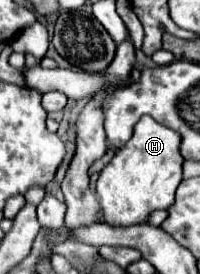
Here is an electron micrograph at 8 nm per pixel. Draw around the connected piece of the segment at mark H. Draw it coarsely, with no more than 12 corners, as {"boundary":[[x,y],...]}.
{"boundary":[[149,115],[97,179],[109,225],[169,209],[181,135]]}

